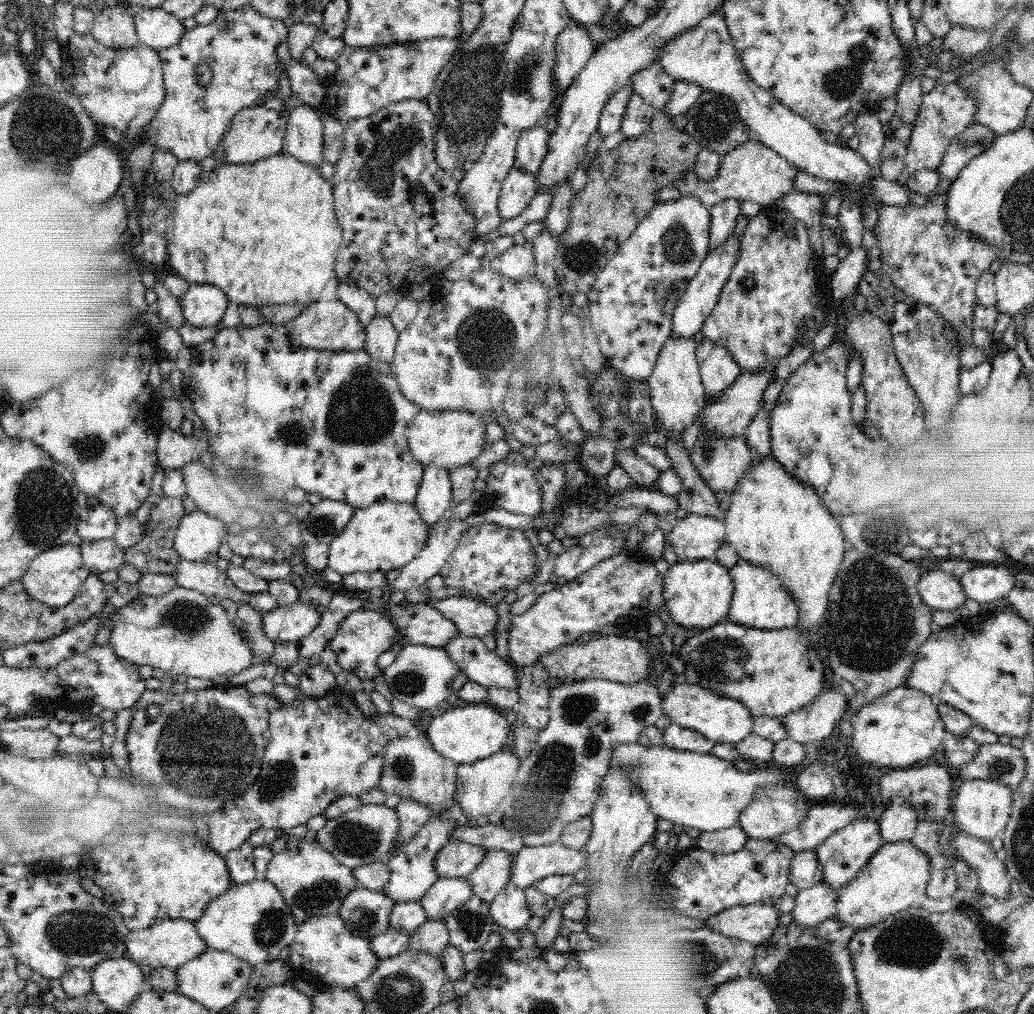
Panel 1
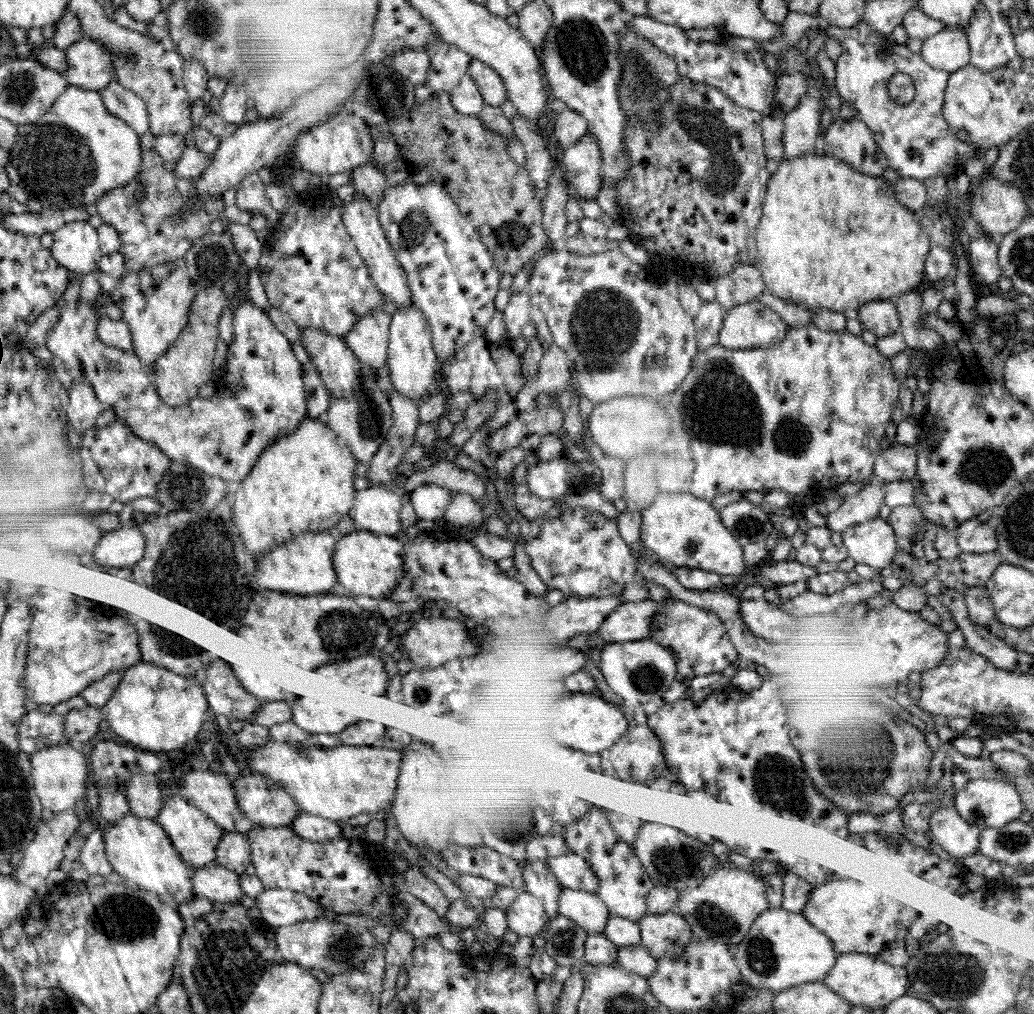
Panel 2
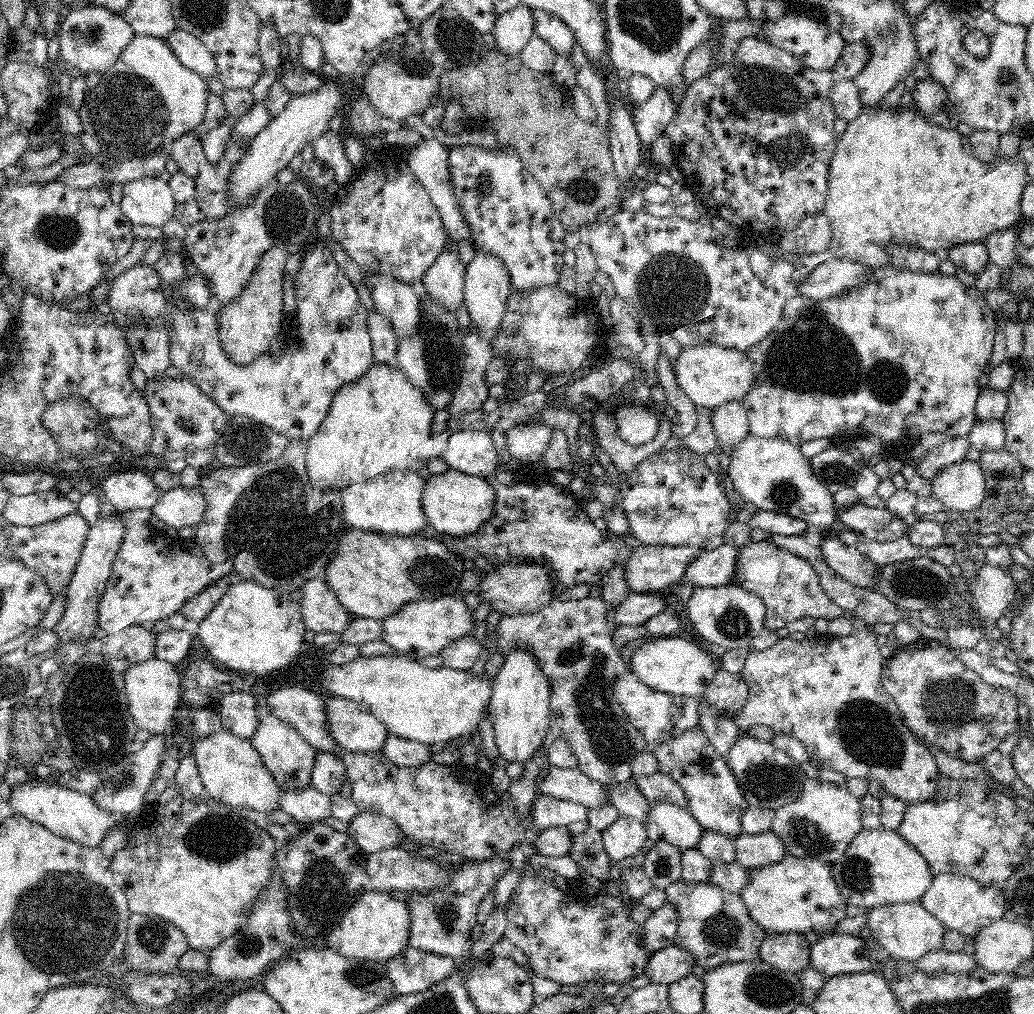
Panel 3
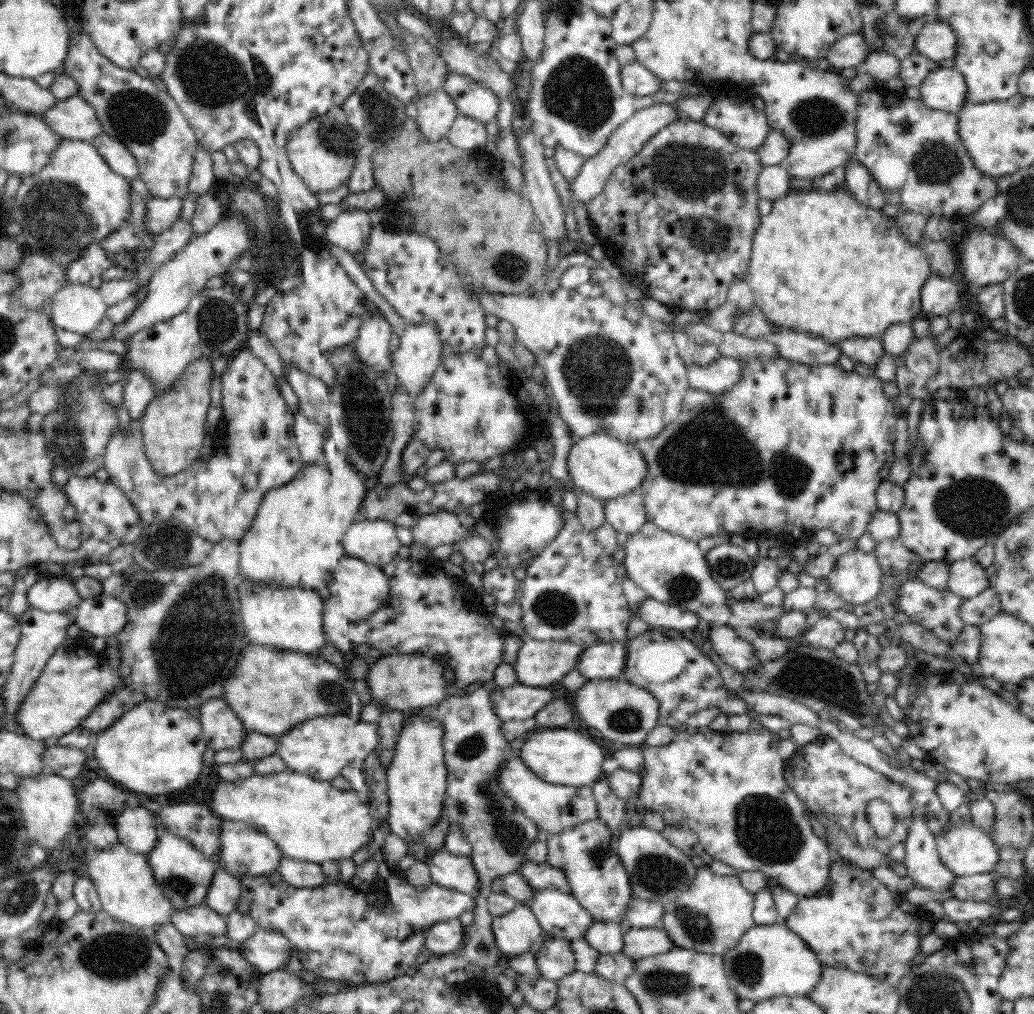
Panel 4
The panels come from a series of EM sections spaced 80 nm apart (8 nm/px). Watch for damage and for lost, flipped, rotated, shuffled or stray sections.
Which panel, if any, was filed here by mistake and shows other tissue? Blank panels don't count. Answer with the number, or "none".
none

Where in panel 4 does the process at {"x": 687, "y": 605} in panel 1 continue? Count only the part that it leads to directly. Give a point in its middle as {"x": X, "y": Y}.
{"x": 351, "y": 589}

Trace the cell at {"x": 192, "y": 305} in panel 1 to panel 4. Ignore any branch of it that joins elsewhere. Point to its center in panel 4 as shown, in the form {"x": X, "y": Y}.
{"x": 868, "y": 351}

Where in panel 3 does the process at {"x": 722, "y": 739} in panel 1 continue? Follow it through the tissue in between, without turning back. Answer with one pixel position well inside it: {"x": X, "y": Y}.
{"x": 419, "y": 630}

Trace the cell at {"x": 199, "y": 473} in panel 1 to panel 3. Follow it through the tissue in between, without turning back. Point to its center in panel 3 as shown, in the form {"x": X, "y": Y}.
{"x": 954, "y": 450}

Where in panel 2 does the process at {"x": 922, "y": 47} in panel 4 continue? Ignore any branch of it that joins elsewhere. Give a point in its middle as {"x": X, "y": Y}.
{"x": 953, "y": 3}

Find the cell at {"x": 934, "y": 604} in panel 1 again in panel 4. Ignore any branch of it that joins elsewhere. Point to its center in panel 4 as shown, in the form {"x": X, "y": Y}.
{"x": 105, "y": 615}

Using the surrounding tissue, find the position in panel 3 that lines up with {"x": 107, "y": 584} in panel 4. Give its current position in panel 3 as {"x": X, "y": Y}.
{"x": 177, "y": 476}

